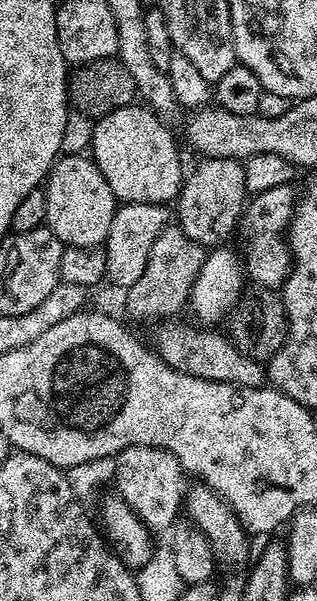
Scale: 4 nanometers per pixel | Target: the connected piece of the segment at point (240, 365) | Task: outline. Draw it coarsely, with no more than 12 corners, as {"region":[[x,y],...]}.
{"region":[[163,323],[153,348],[197,379],[260,388],[264,362],[211,327]]}

